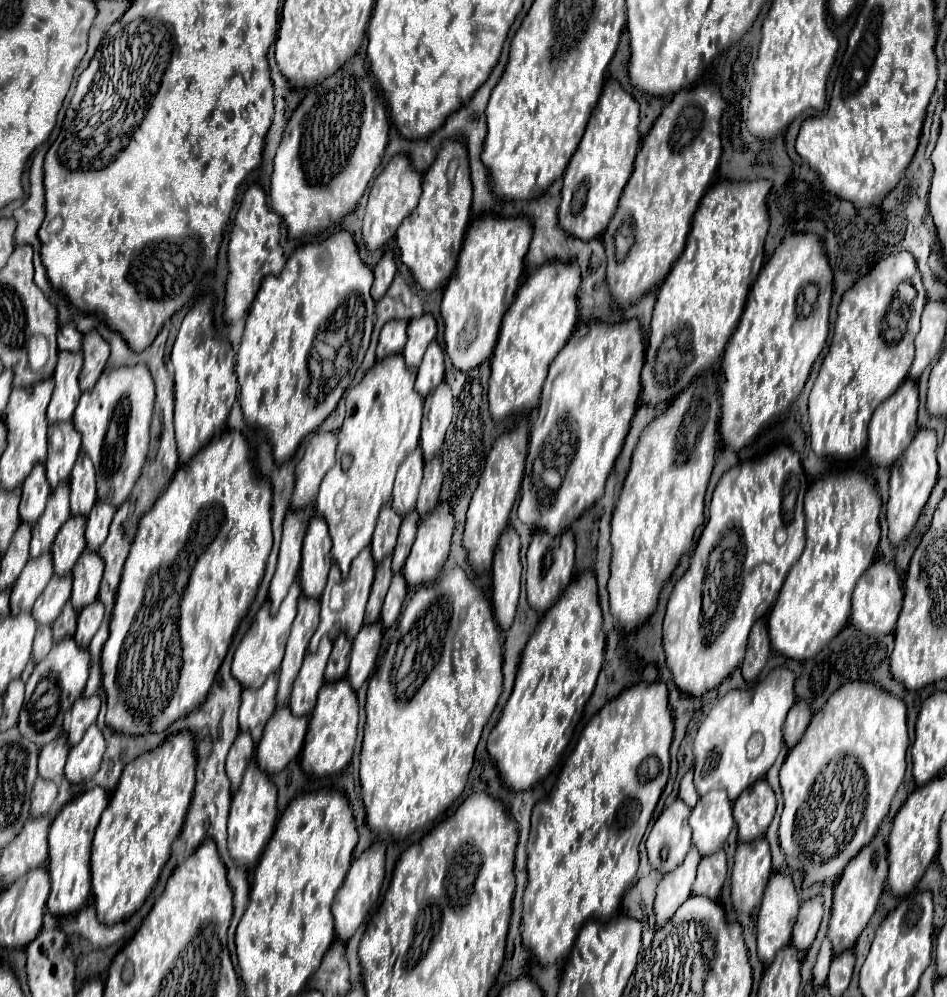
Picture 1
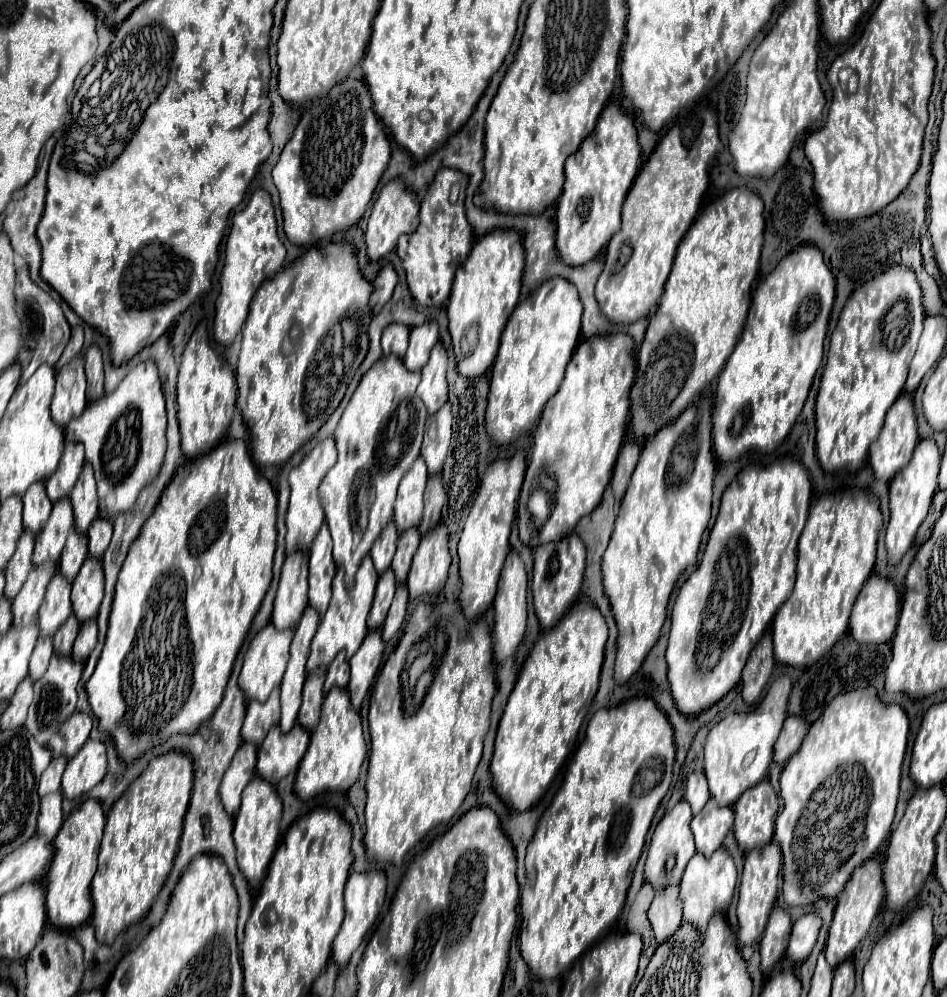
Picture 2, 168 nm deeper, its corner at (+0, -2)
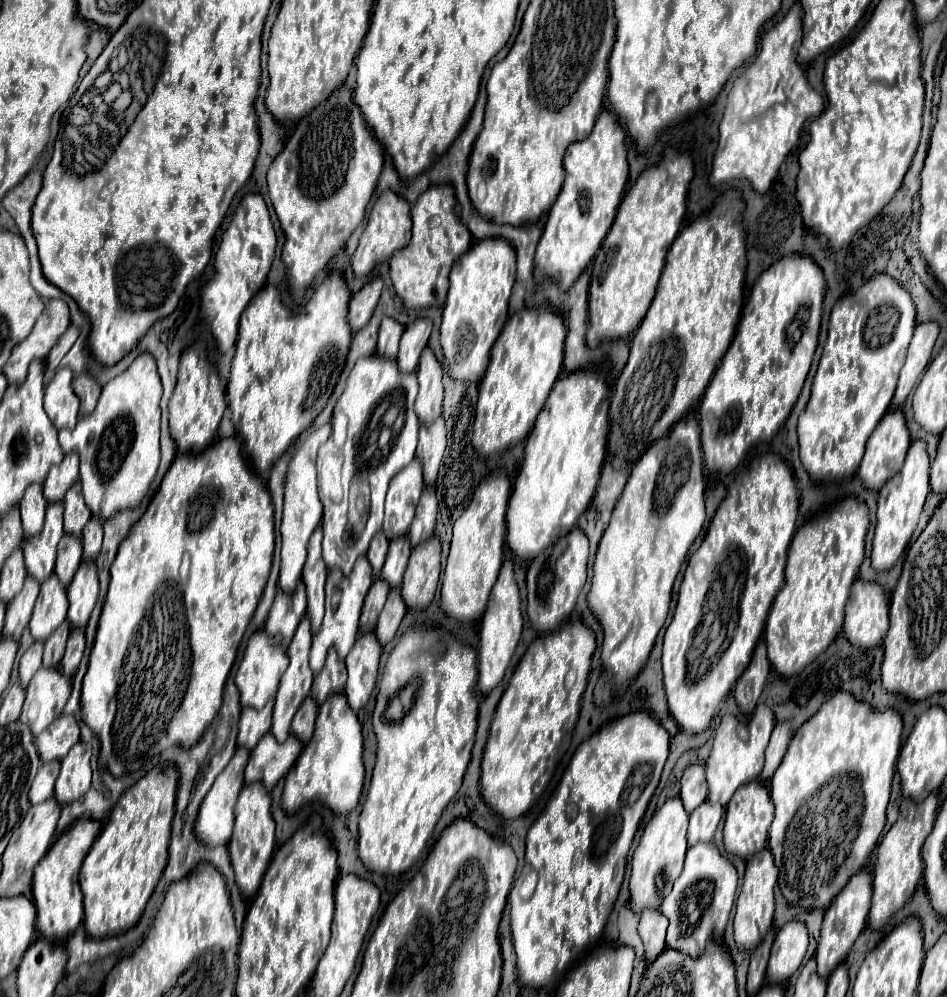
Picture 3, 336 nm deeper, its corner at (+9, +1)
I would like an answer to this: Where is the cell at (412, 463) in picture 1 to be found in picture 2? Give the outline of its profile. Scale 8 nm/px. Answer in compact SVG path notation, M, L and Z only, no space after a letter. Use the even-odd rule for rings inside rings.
M419 456L399 484L395 514L393 514L397 532L405 532L413 526L419 526L423 514L423 492L425 492L427 478L429 474L425 468L425 460L421 460Z

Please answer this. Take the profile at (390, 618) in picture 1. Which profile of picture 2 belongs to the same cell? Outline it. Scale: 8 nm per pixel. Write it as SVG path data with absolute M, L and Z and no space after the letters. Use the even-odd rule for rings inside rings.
M399 584L397 592L395 592L395 598L393 598L393 604L389 608L387 620L383 624L383 640L385 642L389 642L401 630L401 626L405 622L405 614L407 614L407 602L409 602L407 586Z

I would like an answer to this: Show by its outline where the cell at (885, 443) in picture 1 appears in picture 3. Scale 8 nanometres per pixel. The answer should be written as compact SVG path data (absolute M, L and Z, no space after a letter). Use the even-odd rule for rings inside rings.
M890 409L880 419L880 423L876 425L874 433L870 435L870 439L866 443L866 453L864 453L864 459L862 459L860 469L858 469L858 477L862 479L862 483L868 489L878 491L884 485L884 481L888 481L890 477L894 477L902 469L902 463L904 463L908 447L910 447L910 435L908 435L908 427L906 427L904 415L902 415L900 409Z

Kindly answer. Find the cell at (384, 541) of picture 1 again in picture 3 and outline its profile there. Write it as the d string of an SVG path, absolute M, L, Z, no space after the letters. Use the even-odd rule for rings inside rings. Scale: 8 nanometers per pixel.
M380 531L380 533L376 533L372 537L370 547L368 547L368 553L366 553L366 557L368 557L370 565L372 565L372 575L374 577L378 577L380 571L382 571L382 565L384 565L384 559L386 559L386 551L388 551L388 539Z

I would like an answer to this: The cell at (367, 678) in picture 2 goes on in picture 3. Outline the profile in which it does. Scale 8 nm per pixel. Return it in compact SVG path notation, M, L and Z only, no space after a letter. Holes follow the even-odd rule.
M364 633L354 643L352 651L346 657L348 681L344 687L348 705L358 711L364 707L372 695L378 677L378 661L380 661L380 643L374 633Z

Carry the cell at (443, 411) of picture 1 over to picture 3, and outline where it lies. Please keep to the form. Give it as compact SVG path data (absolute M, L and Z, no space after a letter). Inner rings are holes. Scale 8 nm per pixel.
M438 417L432 425L420 425L416 457L424 465L426 485L436 483L436 475L438 475L438 467L440 467L444 449L446 449L446 425L444 425L444 419Z

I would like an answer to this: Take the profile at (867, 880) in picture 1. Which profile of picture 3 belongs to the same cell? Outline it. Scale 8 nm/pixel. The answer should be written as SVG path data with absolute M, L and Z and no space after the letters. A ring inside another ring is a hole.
M860 869L856 875L850 877L848 885L832 899L832 905L826 909L824 923L822 923L822 935L816 949L816 961L818 961L818 973L822 977L828 977L836 965L840 965L848 951L852 949L854 941L858 939L860 931L866 925L866 917L870 911L870 899L872 899L872 875L866 869Z

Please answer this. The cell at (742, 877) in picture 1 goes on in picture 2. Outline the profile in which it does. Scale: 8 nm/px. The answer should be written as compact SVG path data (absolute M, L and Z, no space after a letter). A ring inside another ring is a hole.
M769 842L763 848L755 848L745 856L743 878L739 886L739 904L737 904L737 918L739 918L739 942L743 946L755 944L767 926L769 914L777 900L777 880L781 872L781 848L775 842Z

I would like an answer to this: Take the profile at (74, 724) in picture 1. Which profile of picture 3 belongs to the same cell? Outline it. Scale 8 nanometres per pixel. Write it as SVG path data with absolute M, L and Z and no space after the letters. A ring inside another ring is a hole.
M60 715L40 737L36 737L36 749L42 757L42 761L52 761L52 759L62 759L72 745L80 741L80 727L74 719L74 715Z

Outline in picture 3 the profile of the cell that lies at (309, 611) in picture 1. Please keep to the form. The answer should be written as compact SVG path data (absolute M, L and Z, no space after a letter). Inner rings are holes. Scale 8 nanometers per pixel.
M304 615L292 643L288 645L286 653L290 659L290 665L286 673L282 675L280 689L276 693L276 705L274 705L274 723L272 723L272 735L276 741L286 741L290 735L290 721L304 701L304 697L310 695L312 687L312 671L308 667L308 649L310 649L310 617Z

